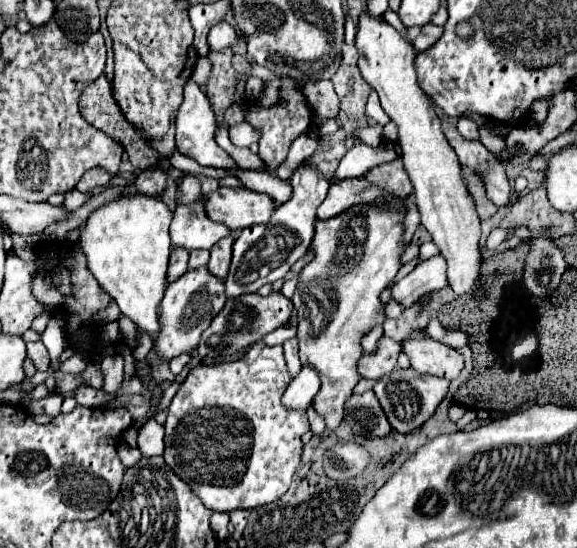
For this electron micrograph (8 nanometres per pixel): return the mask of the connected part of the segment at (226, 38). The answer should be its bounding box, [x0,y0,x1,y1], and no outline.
[207,22,239,52]

